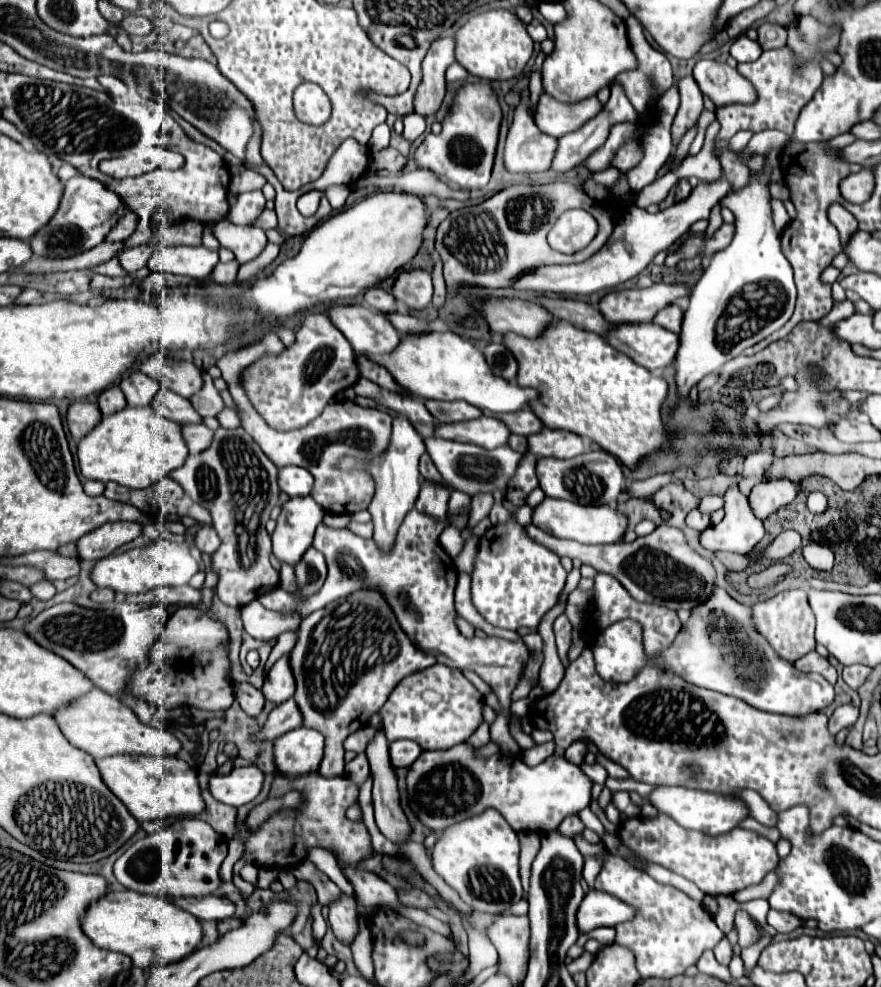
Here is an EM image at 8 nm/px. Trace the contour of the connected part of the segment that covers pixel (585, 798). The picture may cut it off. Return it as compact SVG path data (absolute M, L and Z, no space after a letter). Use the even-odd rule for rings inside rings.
M461 743L447 751L423 751L415 761L415 765L411 765L411 771L407 775L409 805L417 813L421 823L437 833L441 833L445 827L453 823L479 815L489 807L497 809L515 831L553 831L567 815L575 815L585 807L589 807L591 781L577 765L571 765L565 757L551 755L541 765L529 767L519 757L513 755L497 753L487 759L479 759L473 753L475 749L471 745Z

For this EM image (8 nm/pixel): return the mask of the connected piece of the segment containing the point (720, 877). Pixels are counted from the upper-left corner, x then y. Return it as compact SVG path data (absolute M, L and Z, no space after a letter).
M657 815L655 819L629 817L621 823L619 839L641 857L693 881L705 895L733 895L745 887L757 885L779 863L775 845L755 831L733 829L727 835L711 837L701 831L683 829L667 815Z

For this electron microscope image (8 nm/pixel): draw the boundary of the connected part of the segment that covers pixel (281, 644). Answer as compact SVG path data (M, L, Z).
M287 631L287 633L283 633L283 635L277 639L277 643L275 643L275 647L273 647L273 651L271 651L271 655L269 655L269 659L267 659L265 664L264 676L268 674L271 665L273 665L275 661L279 661L281 657L285 657L285 655L293 649L293 645L295 645L295 631Z

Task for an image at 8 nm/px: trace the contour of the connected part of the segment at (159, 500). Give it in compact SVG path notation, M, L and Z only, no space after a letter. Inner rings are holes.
M168 476L143 491L133 491L133 489L127 489L117 483L107 483L103 495L113 501L135 505L135 507L143 509L144 513L157 513L161 517L172 514L181 515L181 517L189 515L189 517L197 519L199 523L211 525L209 511L205 507L201 507L199 503L191 501L191 497L185 495L181 485L177 485Z

